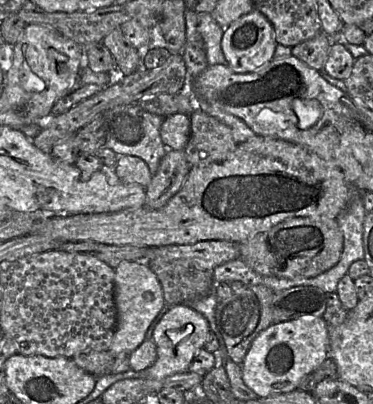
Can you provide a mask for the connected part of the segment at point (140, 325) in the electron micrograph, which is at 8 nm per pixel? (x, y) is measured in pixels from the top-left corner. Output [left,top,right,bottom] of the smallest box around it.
[110,261,165,353]

